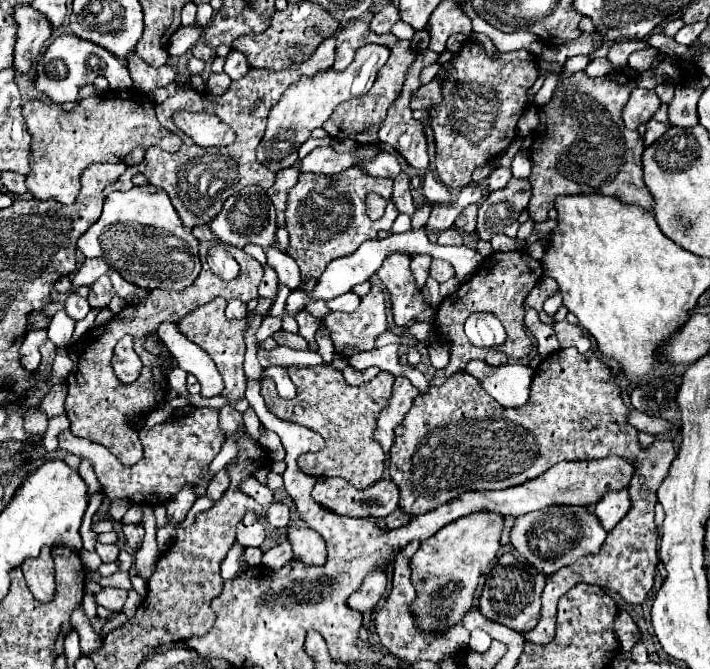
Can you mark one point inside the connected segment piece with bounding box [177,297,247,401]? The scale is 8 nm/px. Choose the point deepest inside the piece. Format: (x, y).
(224, 340)

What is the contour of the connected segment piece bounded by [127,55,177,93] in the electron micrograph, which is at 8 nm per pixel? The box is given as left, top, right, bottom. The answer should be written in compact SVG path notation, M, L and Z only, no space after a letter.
M131 55L131 59L127 59L127 69L131 73L133 79L133 89L149 93L155 87L163 87L169 81L175 81L177 77L177 69L171 65L163 65L161 69L151 67L149 63L145 63L143 59L139 59L137 55Z

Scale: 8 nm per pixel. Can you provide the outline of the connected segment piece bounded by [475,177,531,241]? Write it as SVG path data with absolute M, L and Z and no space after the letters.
M511 179L505 189L491 191L479 207L479 221L475 229L475 241L491 241L489 237L503 233L507 225L517 221L519 213L527 207L531 197L531 185L521 179Z

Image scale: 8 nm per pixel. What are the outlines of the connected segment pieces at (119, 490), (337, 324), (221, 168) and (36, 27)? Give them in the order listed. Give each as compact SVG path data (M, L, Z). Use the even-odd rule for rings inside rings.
M197 407L191 415L175 415L165 423L143 431L141 445L143 457L135 465L125 467L113 455L109 455L109 451L103 445L75 437L69 429L59 433L59 449L91 461L95 475L103 485L103 491L109 497L109 501L129 499L135 505L157 507L165 505L169 497L173 497L187 481L193 481L197 485L199 495L205 493L209 479L203 479L203 473L207 473L209 461L215 459L223 445L223 433L219 431L219 409Z
M377 283L371 285L369 295L361 299L359 311L331 313L323 325L331 329L335 353L351 357L359 351L371 351L377 337L389 327L381 287Z
M331 35L319 45L315 55L311 55L311 59L307 63L301 63L299 67L289 67L287 71L249 69L249 73L243 79L233 81L231 87L219 97L211 95L209 91L197 93L197 91L183 91L181 87L177 87L177 93L169 97L167 101L159 103L155 111L157 111L159 123L183 139L181 149L177 153L169 153L157 146L150 147L145 151L145 159L139 165L135 165L133 171L143 173L151 185L155 185L157 189L163 189L171 197L173 207L177 209L187 229L211 223L211 219L215 219L215 215L221 211L225 199L247 185L261 185L263 189L269 189L275 183L275 173L267 171L255 157L255 149L267 129L267 115L271 107L281 99L281 95L301 77L315 77L321 71L329 71L335 61L335 47L337 47L337 39L335 35ZM175 111L217 115L221 121L227 121L227 125L233 127L237 139L229 147L203 149L203 147L197 147L195 143L189 145L187 135L177 131L173 121Z
M29 5L15 9L15 19L19 25L17 45L15 45L15 71L27 75L33 61L43 53L45 41L51 37L51 25L47 19Z

